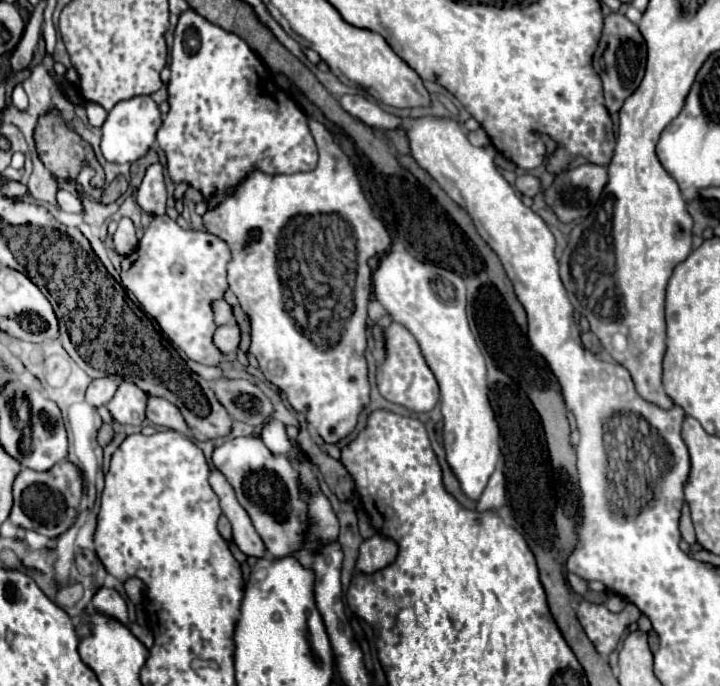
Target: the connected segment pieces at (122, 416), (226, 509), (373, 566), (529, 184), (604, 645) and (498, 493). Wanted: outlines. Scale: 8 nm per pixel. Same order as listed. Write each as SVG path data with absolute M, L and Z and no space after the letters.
M121 382L117 394L107 404L109 412L119 424L143 424L145 408L147 408L147 394L131 382Z
M211 466L211 476L209 476L209 484L215 490L215 494L221 500L221 508L223 514L229 518L231 526L233 526L233 540L235 544L249 556L261 558L265 556L265 546L263 540L259 538L259 534L253 528L253 522L249 518L249 514L245 512L245 508L237 502L235 498L235 490L231 488L231 484L225 480L225 476Z
M373 534L371 538L363 540L359 546L357 570L365 574L373 574L385 566L389 566L397 556L397 544L381 534Z
M523 174L523 176L517 176L515 180L515 188L525 194L525 196L535 196L541 192L541 186L539 186L539 180L531 174Z
M581 601L580 607L581 626L585 628L585 634L595 644L599 654L603 654L603 656L611 654L617 648L617 642L623 635L625 626L637 622L641 616L641 610L631 602L619 614L609 612L605 604L591 604L591 602Z
M499 464L479 498L477 510L497 510L503 506L503 502L505 502L505 478L503 478L503 466Z

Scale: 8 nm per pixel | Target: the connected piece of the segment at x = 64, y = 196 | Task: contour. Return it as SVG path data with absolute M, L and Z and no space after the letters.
M59 188L57 190L57 204L63 212L71 212L71 214L83 214L83 202L77 194L71 194L69 190Z

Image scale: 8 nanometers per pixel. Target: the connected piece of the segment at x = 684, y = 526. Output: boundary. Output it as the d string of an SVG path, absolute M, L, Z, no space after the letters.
M683 504L683 510L681 510L679 532L681 532L681 538L683 538L687 544L695 544L695 530L693 530L693 524L691 524L691 516L689 516L687 504Z

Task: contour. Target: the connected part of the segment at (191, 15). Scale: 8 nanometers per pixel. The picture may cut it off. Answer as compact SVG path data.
M193 8L181 12L175 28L171 80L167 88L171 110L157 132L157 142L167 156L171 180L175 184L187 182L189 186L201 190L201 194L211 202L209 208L217 206L225 192L233 190L233 186L253 168L267 174L295 174L313 170L317 166L317 148L307 126L307 116L267 78L267 68L239 36L211 24Z

